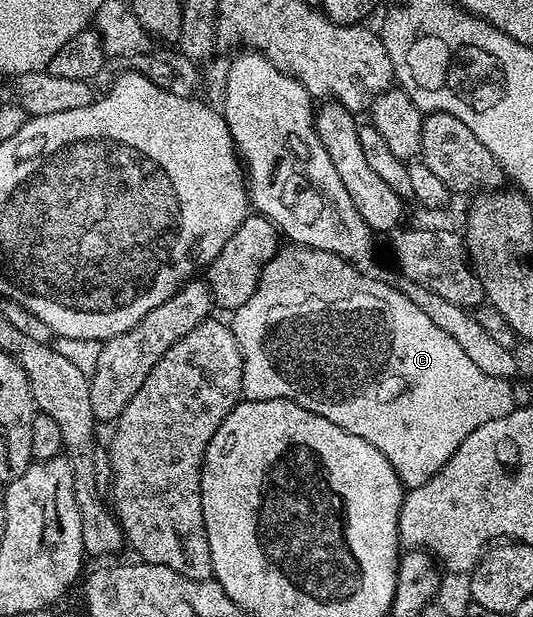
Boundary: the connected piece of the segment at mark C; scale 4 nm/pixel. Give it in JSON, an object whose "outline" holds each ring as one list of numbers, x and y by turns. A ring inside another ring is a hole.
{"outline":[[292,243,278,248,276,255,267,263,267,267,261,276,261,282,257,285,255,295,243,303,243,307,232,310,231,328,235,339,241,348,243,355,243,387,242,394,248,400,262,401,263,399,287,399,307,407,307,411,315,411,323,415,323,419,331,419,335,427,343,427,343,431,351,431,351,435,365,437,371,447,379,447,387,455,387,459,395,467,395,471,403,479,403,485,406,490,419,487,427,483,439,472,451,459,451,455,475,431,475,427,499,419,507,415,515,407,513,399,514,386,504,377,495,375,483,375,471,359,467,359,467,354,447,331,439,331,407,295,403,295,396,287,387,284,385,281,378,281,376,277,369,277,361,273,353,265,349,265,341,257,335,256,327,251,318,249,307,249,303,245,294,245]]}

